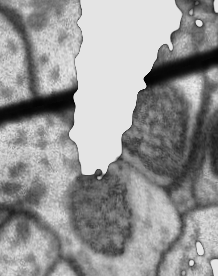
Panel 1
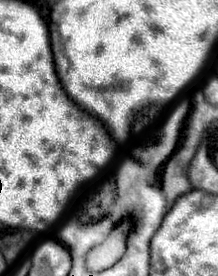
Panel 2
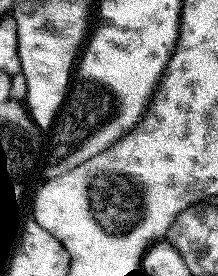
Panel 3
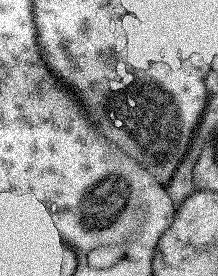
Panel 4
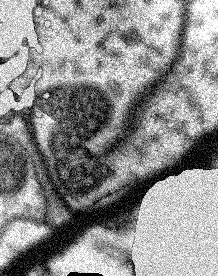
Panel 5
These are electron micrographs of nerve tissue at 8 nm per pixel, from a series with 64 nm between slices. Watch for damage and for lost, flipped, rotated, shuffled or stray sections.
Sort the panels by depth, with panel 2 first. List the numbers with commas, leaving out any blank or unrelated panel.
2, 4, 5, 3, 1

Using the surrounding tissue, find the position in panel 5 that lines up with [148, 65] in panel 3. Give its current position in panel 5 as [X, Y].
[144, 73]

